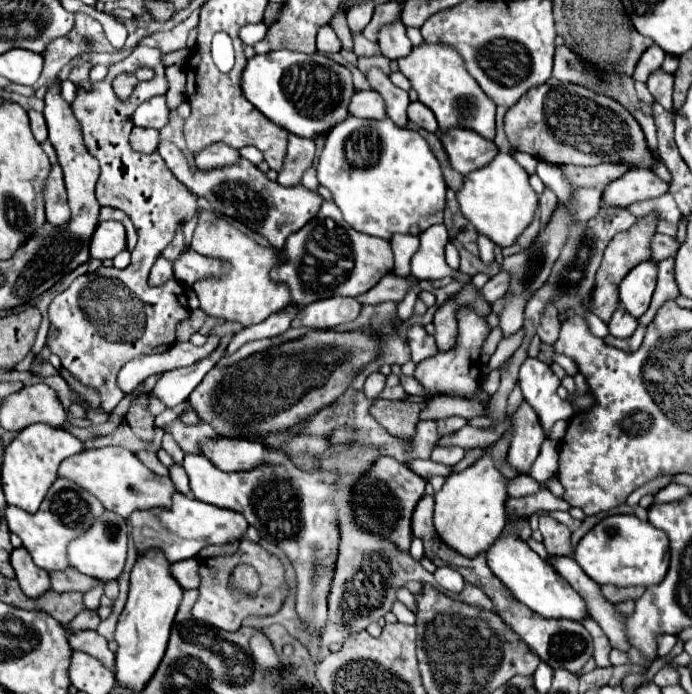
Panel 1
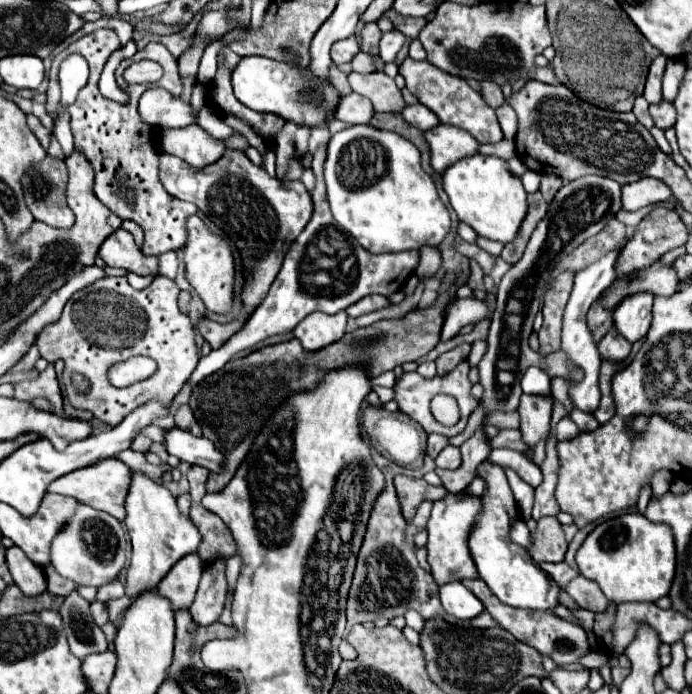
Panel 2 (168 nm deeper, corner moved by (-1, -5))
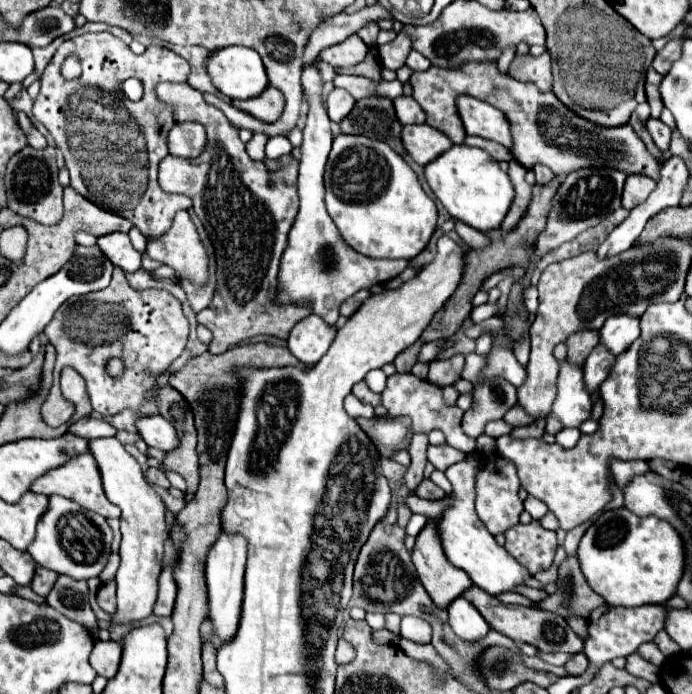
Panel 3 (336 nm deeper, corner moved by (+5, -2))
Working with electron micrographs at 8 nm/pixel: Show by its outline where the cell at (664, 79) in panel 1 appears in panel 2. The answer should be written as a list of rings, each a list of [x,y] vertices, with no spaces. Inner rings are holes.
[[[658,103],[658,105],[650,105],[650,117],[654,119],[654,125],[662,131],[674,127],[676,123],[676,111],[674,111],[674,105],[672,103]]]

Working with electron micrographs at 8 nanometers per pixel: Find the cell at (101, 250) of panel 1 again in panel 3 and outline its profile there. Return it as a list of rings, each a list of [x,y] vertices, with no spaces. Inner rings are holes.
[[[114,232],[100,236],[98,246],[104,252],[104,256],[108,256],[108,260],[112,260],[112,264],[122,268],[124,272],[136,272],[140,268],[142,254],[132,248],[128,234]]]

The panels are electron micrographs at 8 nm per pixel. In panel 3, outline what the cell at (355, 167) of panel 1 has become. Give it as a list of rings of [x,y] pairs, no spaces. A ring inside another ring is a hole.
[[[340,134],[334,138],[326,162],[326,208],[342,238],[360,254],[370,258],[418,256],[428,244],[438,210],[422,190],[418,176],[388,144],[366,136]]]

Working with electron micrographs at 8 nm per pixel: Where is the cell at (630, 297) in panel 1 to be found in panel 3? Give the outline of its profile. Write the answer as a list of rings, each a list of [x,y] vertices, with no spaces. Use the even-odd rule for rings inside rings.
[[[614,316],[600,328],[600,340],[612,354],[624,352],[640,336],[640,318],[636,316]]]

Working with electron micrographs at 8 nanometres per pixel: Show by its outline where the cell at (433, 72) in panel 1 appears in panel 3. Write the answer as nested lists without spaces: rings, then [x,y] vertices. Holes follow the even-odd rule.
[[[462,94],[456,98],[456,108],[458,108],[458,116],[462,118],[466,134],[500,142],[506,148],[512,146],[512,136],[510,136],[510,128],[504,112],[468,94]]]

